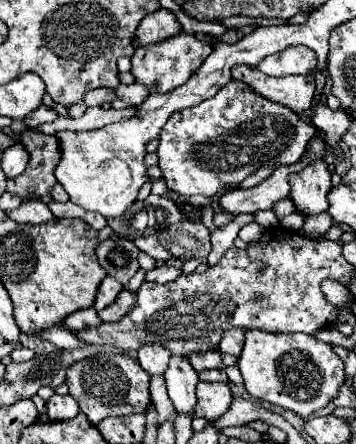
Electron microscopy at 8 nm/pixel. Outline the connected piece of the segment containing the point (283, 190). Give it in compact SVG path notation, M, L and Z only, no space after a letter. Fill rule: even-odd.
M312 139L310 141L310 153L298 161L296 165L286 165L280 169L274 169L274 173L262 181L256 187L250 189L234 189L230 193L226 193L224 197L220 197L218 205L222 207L222 211L238 215L238 213L256 213L260 209L272 209L272 205L284 197L288 197L290 185L288 185L288 177L294 171L304 169L308 163L322 159L324 157L324 141L322 139Z

